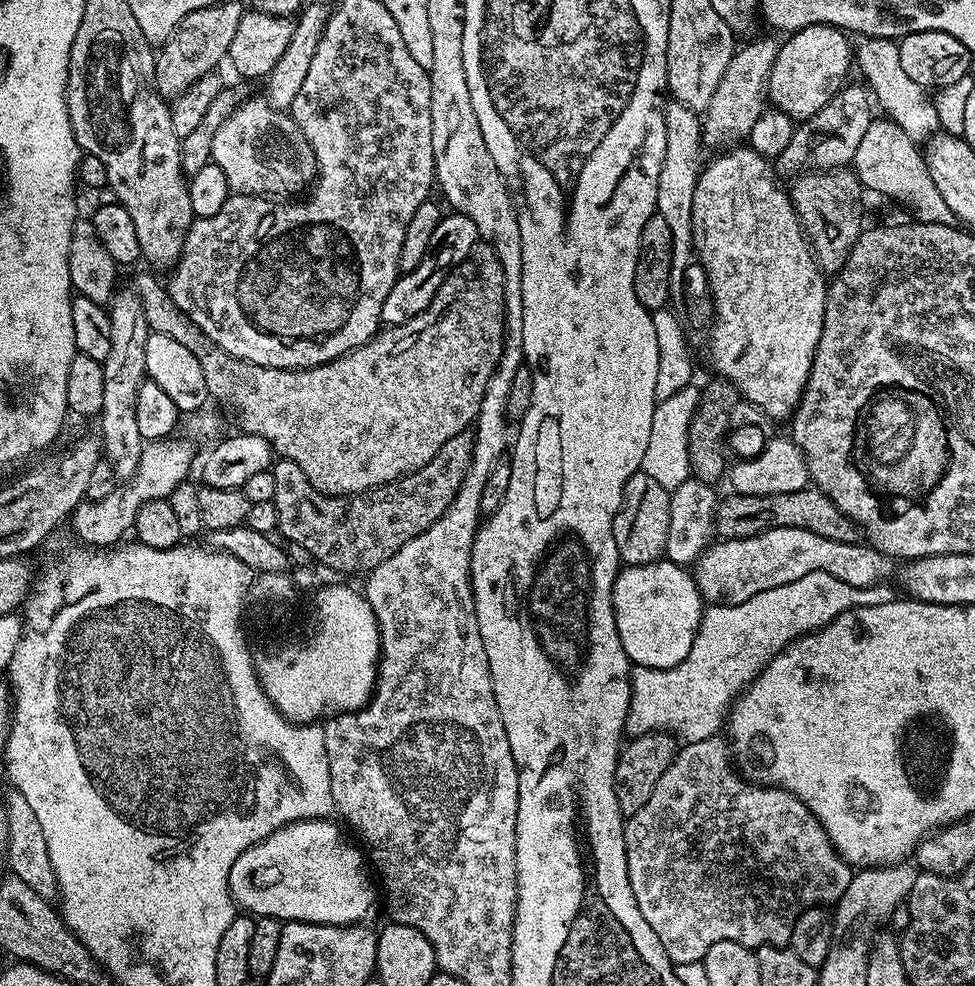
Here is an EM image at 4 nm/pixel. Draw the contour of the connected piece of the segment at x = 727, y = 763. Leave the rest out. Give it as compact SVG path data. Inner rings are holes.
M719 735L706 738L702 742L684 744L677 751L666 774L658 778L658 786L654 786L654 794L650 794L646 806L642 806L638 814L627 817L624 841L626 866L630 874L630 890L634 890L634 898L638 902L638 910L642 910L642 918L646 918L646 922L650 922L651 928L654 929L654 934L658 934L658 942L662 942L662 950L666 950L673 965L695 960L703 961L706 950L710 950L714 942L729 940L753 950L761 948L763 944L787 945L792 938L794 922L805 907L835 904L848 888L854 873L853 867L841 858L840 853L830 842L829 834L806 804L785 788L774 788L744 779L730 759L729 741Z

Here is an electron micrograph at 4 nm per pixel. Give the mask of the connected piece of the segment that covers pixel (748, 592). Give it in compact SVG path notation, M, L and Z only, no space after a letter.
M775 527L761 535L723 539L709 545L695 561L692 573L707 603L737 605L755 594L796 582L805 574L822 572L855 588L871 588L883 583L891 570L893 573L893 559L867 543L838 542L803 528Z

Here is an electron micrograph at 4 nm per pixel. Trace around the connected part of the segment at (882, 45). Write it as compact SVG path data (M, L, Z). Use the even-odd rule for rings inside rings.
M870 36L861 39L861 44L857 43L854 48L854 64L864 75L863 83L866 85L869 93L874 97L875 103L878 105L887 119L897 123L915 142L924 142L936 135L940 131L940 119L938 118L938 110L934 110L934 102L932 96L918 82L914 82L914 78L910 78L910 74L906 74L906 70L902 70L902 58L900 57L900 46L896 40L887 40L881 36Z

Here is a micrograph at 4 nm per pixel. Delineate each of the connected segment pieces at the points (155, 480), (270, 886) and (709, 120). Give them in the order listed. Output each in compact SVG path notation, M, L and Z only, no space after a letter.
M169 438L167 440L156 440L145 443L142 458L139 459L138 469L135 474L121 488L117 488L107 495L106 498L94 501L81 501L79 506L75 508L70 517L70 525L75 534L81 539L81 543L95 548L109 548L117 545L124 537L126 531L128 533L133 529L136 523L136 516L142 504L146 501L167 499L168 496L177 488L178 485L185 483L189 477L188 468L194 458L194 450L187 439L176 440L177 438Z
M328 818L296 820L272 832L265 840L259 840L246 851L238 852L238 862L230 866L228 875L228 893L232 896L233 905L253 917L274 916L281 922L297 920L311 924L364 924L376 904L378 908L378 888L375 883L368 884L370 868L365 853L344 837L345 829L339 823L336 825L332 822Z
M752 40L748 45L737 47L730 58L730 66L726 66L726 74L722 74L722 82L718 82L718 90L714 90L714 98L710 100L707 112L702 116L702 140L712 150L727 150L741 142L747 141L750 130L754 130L754 122L758 122L761 112L766 108L768 75L774 66L774 58L778 54L780 44L772 40Z

